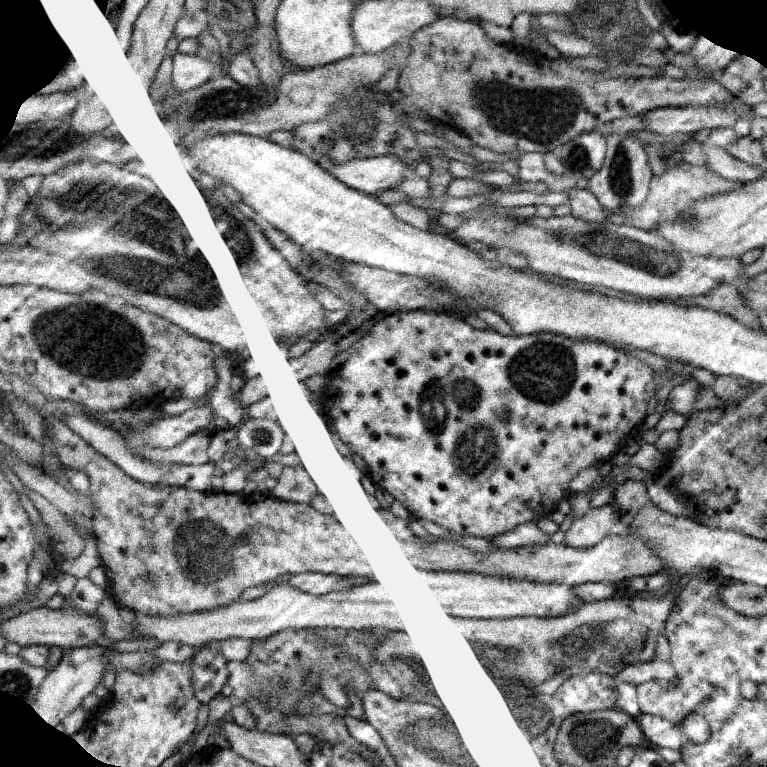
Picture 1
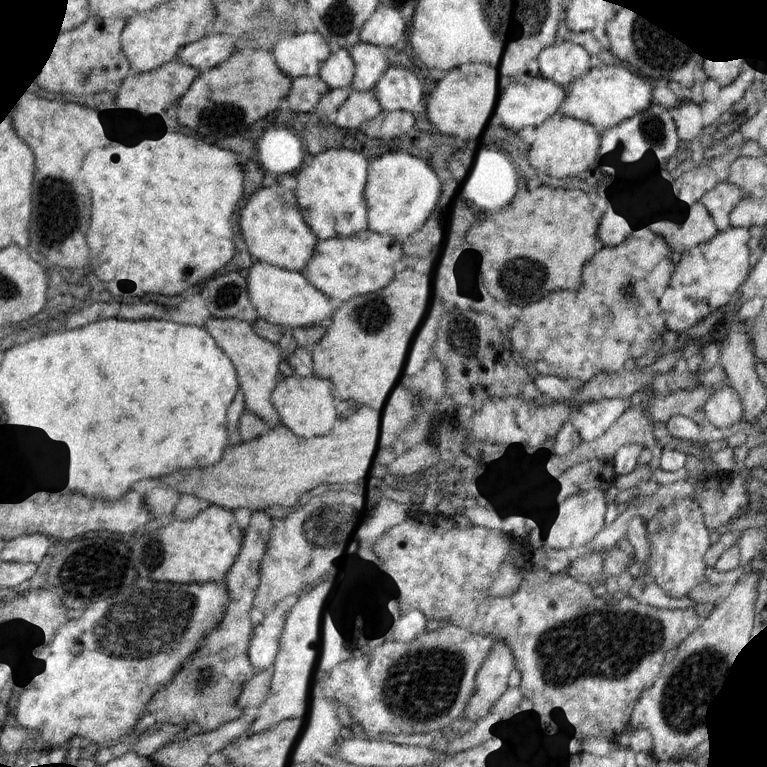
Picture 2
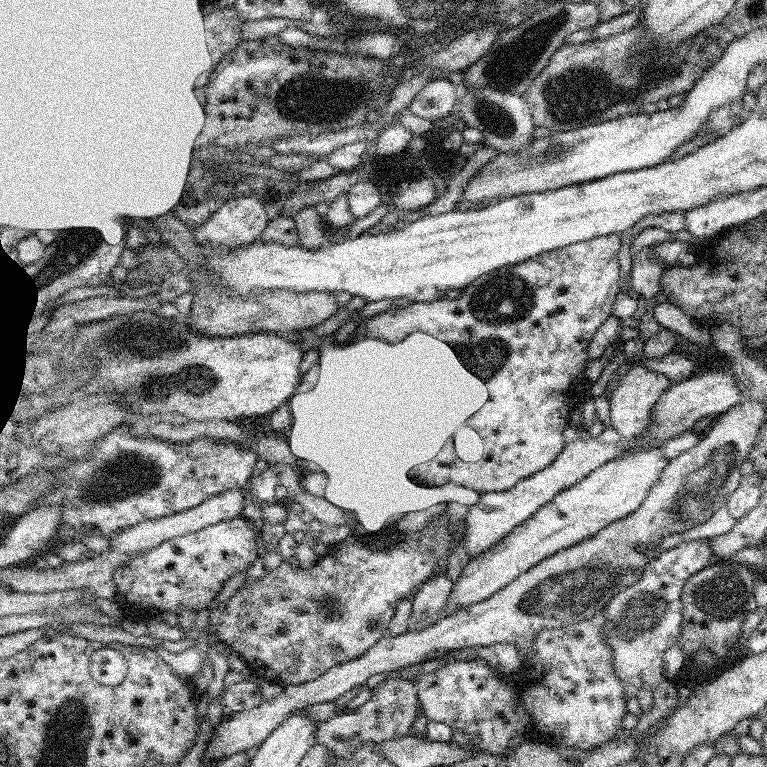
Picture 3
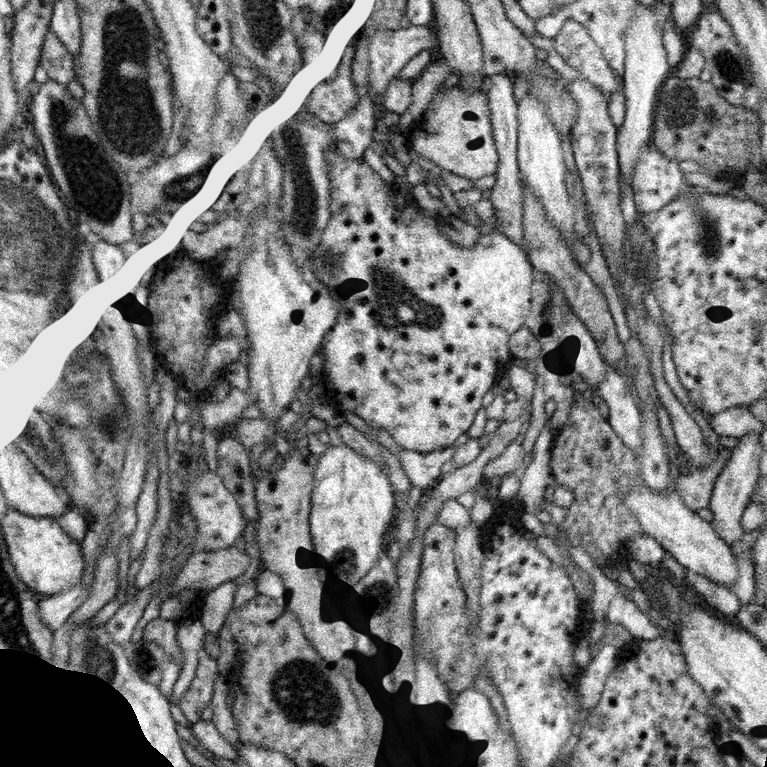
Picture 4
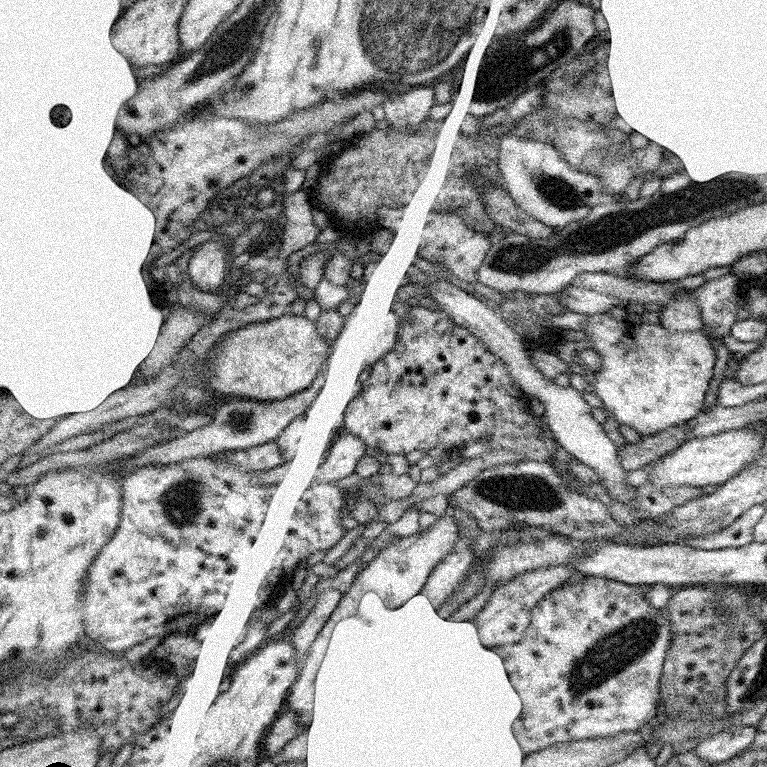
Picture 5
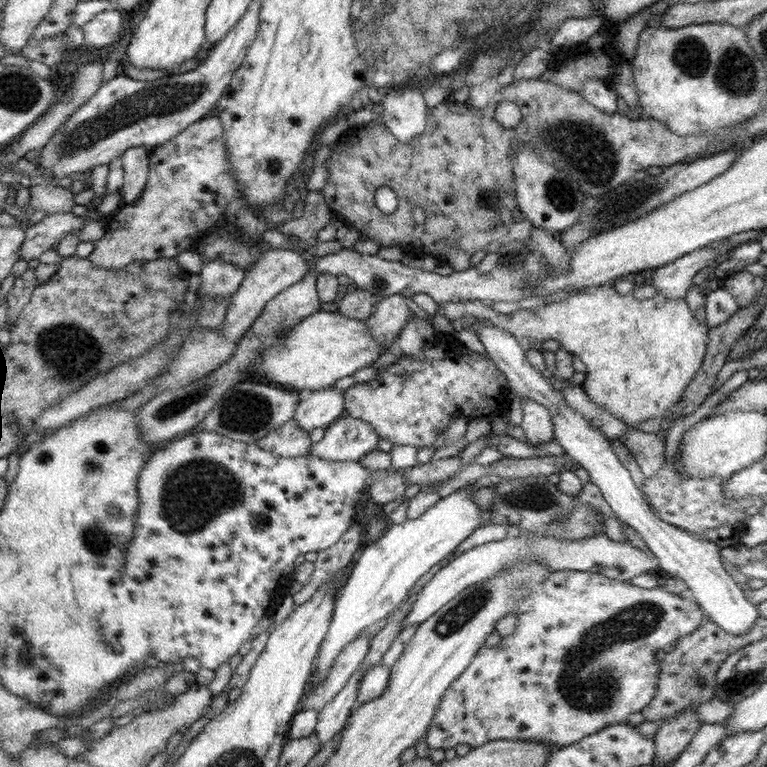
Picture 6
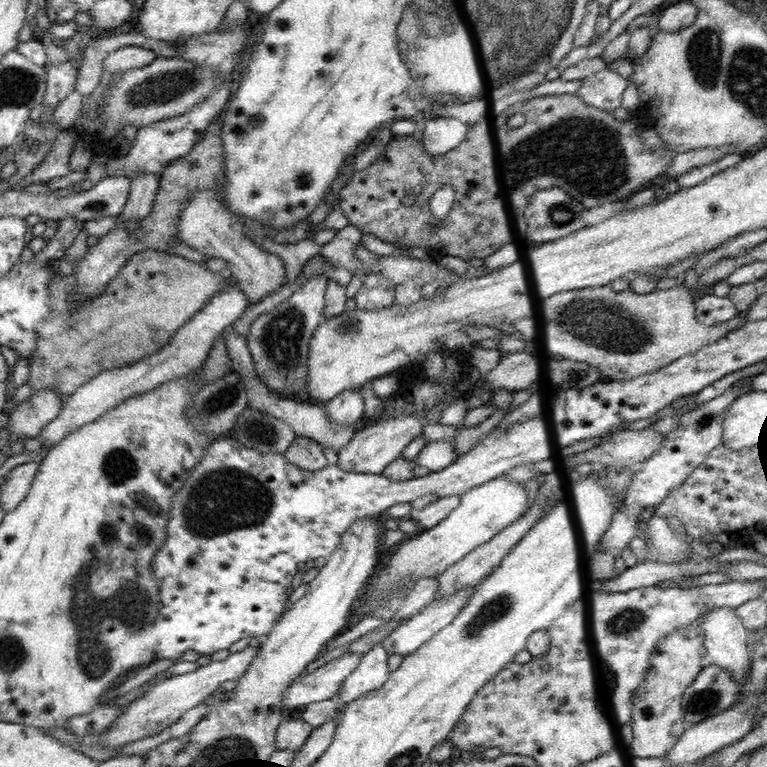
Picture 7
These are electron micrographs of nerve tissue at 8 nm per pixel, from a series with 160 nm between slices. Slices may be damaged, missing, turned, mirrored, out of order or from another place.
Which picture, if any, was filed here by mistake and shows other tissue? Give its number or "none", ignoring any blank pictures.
2

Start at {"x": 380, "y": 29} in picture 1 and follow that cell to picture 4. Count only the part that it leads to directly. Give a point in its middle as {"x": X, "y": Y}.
{"x": 27, "y": 488}

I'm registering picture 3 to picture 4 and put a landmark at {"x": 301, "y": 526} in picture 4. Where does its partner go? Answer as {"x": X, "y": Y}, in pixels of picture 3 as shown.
{"x": 231, "y": 325}

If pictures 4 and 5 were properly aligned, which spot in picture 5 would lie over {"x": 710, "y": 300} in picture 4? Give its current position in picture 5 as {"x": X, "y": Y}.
{"x": 541, "y": 677}

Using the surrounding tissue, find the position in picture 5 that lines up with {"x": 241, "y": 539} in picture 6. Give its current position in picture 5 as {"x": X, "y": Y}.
{"x": 236, "y": 536}

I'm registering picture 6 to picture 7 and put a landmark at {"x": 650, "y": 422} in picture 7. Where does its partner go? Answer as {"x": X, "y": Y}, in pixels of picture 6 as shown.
{"x": 663, "y": 425}

